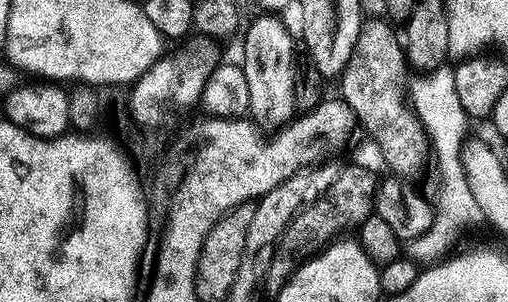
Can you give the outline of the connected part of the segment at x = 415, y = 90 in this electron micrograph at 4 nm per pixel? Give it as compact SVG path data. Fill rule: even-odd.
M442 66L415 79L417 80L409 86L410 103L429 136L433 158L434 161L437 160L437 172L441 175L441 189L437 192L433 221L427 234L419 234L419 238L408 241L403 252L418 266L432 266L446 259L456 249L453 247L461 236L461 228L482 227L483 221L475 197L471 195L471 186L467 186L467 178L463 174L461 145L467 136L465 132L469 117L460 105L455 91L453 68Z

